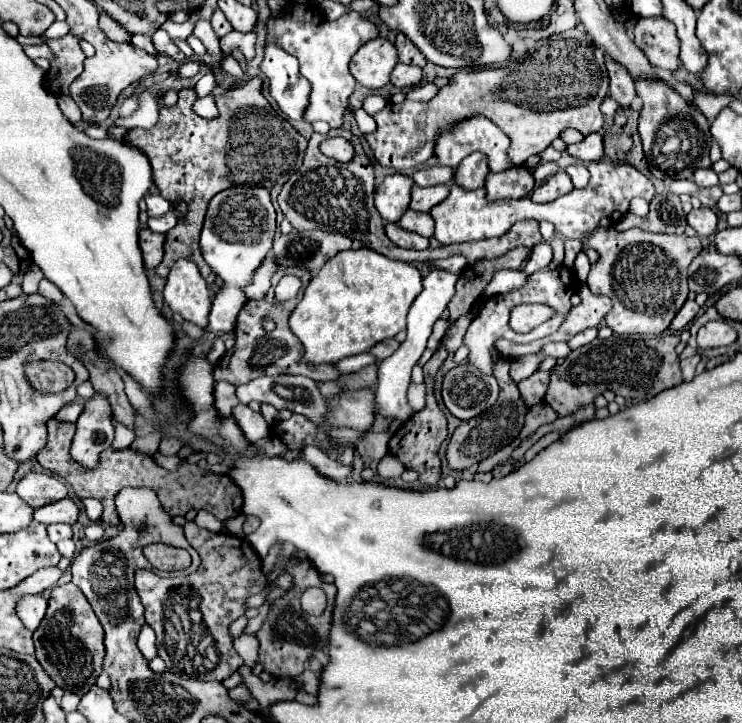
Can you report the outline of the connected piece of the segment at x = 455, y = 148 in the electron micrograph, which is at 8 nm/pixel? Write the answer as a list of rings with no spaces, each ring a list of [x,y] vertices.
[[[471,116],[469,120],[461,120],[459,124],[445,128],[437,136],[437,140],[435,140],[435,158],[437,158],[437,164],[457,168],[459,162],[465,156],[469,156],[471,152],[479,150],[479,152],[483,152],[489,158],[489,168],[493,172],[501,172],[505,168],[511,168],[511,164],[509,164],[509,160],[505,156],[507,146],[509,146],[509,138],[491,120],[487,120],[485,116]]]

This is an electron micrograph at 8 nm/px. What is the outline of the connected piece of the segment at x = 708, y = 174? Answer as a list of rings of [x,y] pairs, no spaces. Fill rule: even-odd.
[[[709,168],[709,170],[695,170],[693,174],[693,182],[699,186],[699,188],[707,188],[707,186],[715,186],[719,184],[717,180],[717,174]]]

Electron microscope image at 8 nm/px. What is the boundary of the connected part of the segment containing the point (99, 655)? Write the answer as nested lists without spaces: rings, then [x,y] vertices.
[[[73,582],[53,588],[49,596],[47,614],[39,628],[33,632],[33,642],[39,664],[63,690],[85,694],[95,684],[95,678],[101,674],[101,664],[105,656],[103,628],[91,604]]]

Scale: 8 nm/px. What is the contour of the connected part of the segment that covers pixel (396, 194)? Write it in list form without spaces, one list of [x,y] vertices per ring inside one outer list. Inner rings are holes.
[[[403,174],[385,176],[385,180],[375,190],[375,208],[385,222],[397,222],[409,208],[413,180]]]

